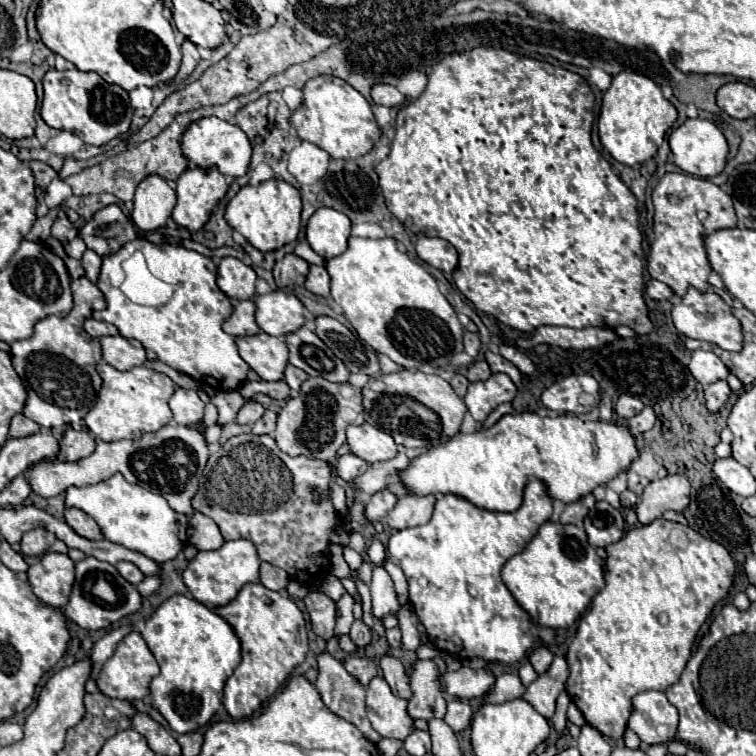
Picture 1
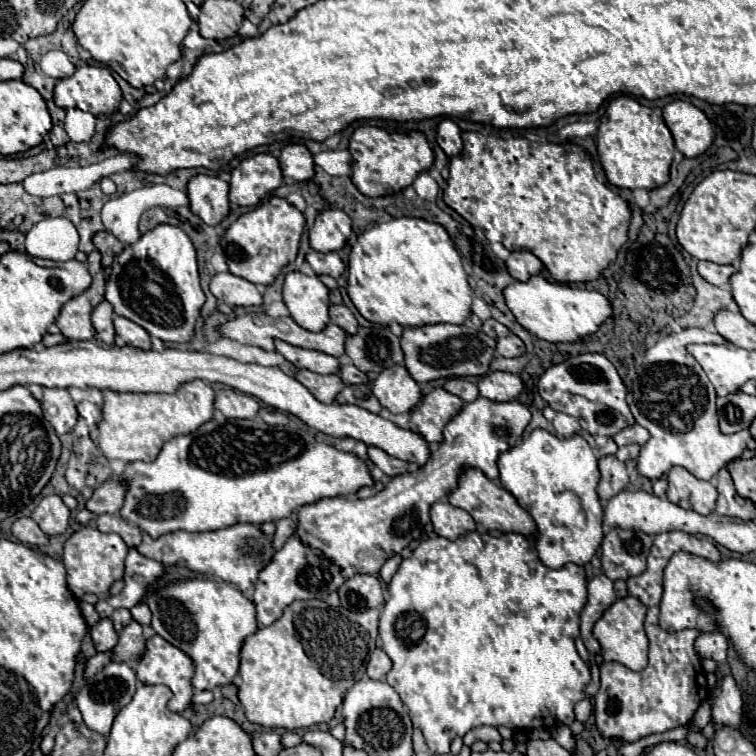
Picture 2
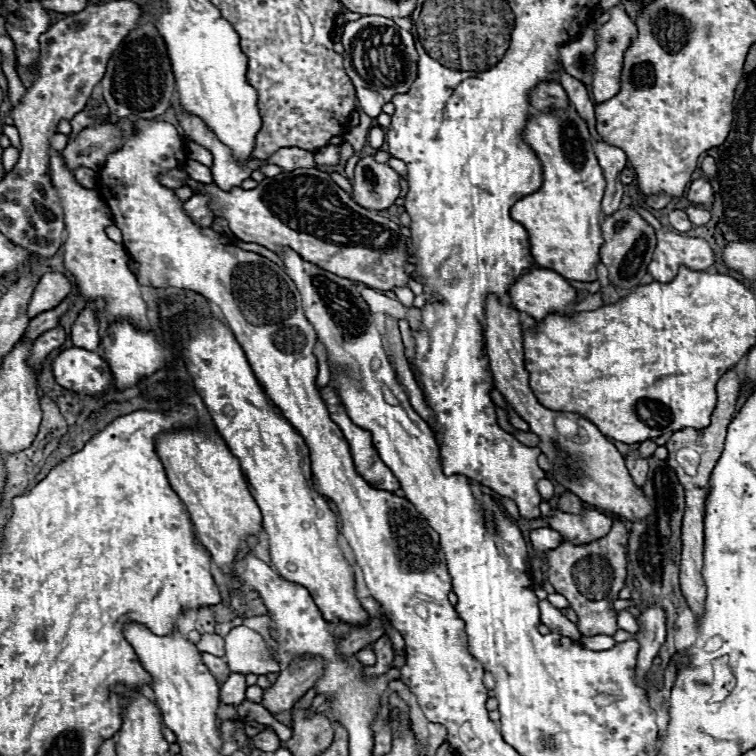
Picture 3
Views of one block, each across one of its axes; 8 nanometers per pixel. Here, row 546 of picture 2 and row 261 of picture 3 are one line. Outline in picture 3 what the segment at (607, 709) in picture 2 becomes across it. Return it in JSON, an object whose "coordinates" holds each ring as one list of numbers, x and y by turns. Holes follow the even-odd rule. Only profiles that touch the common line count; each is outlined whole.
{"coordinates":[[662,226,656,232,656,236,658,236,658,246,648,266,648,272,656,280,660,280,660,276,664,276,664,282,674,278,678,266,682,264,694,270,706,270,716,262,714,250,702,238,682,236,668,226]]}

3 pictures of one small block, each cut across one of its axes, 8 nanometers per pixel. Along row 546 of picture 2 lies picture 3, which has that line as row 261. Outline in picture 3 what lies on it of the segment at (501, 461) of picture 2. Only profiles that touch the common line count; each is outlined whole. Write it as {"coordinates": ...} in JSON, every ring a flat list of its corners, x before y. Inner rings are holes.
{"coordinates":[[574,106,556,108,532,114,522,130,522,138,542,162,544,182,532,196,518,200,510,214,528,230,530,250,538,266,554,270,566,280,594,282,602,246,598,218,601,217,604,176,592,148,588,124,578,116]]}

